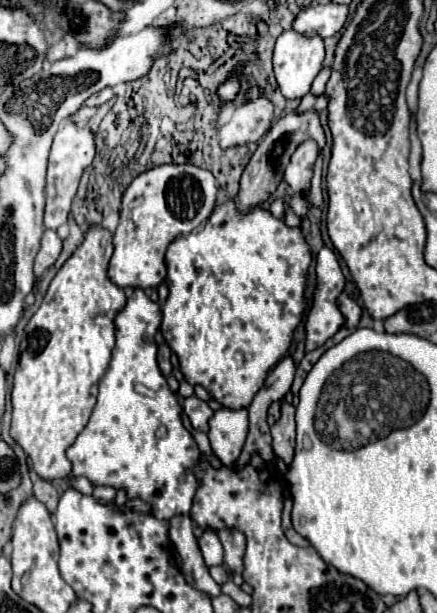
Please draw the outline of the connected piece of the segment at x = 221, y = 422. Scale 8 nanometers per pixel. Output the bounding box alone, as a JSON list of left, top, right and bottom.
[208,409,248,465]

